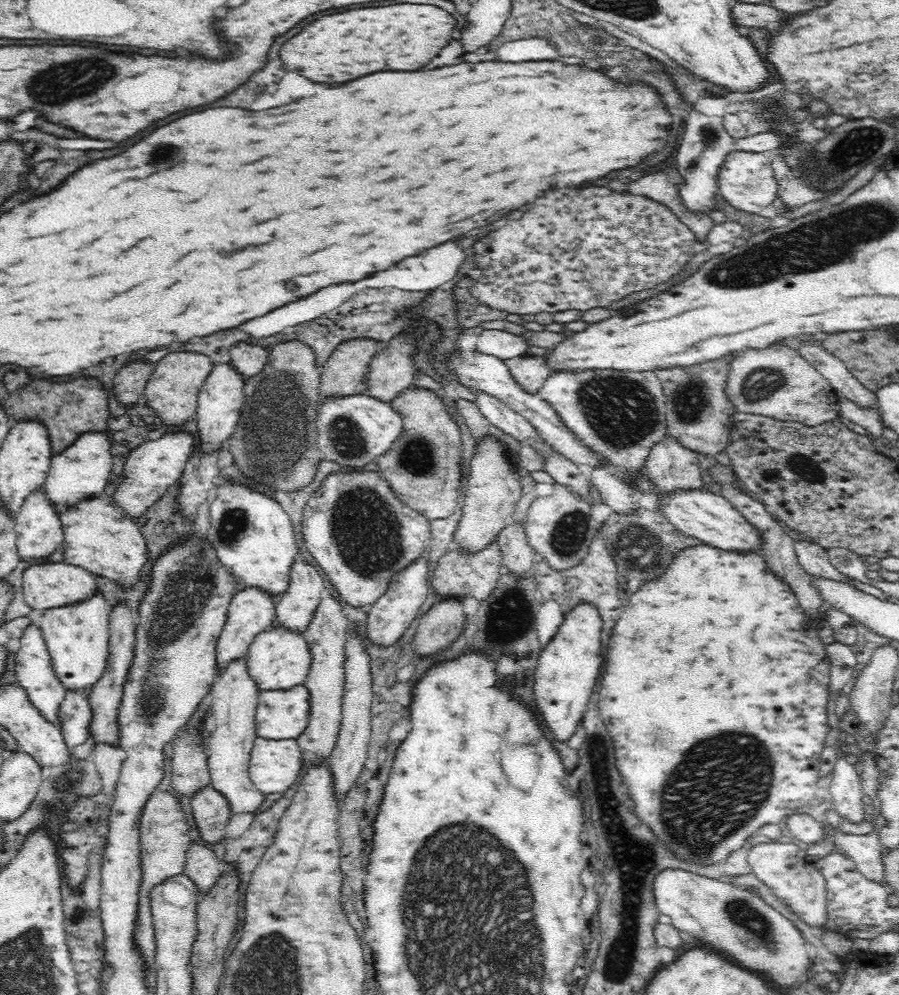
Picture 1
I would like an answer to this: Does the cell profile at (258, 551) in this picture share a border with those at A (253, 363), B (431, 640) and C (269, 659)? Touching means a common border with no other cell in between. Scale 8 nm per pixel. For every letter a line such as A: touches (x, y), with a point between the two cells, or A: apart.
A: apart
B: apart
C: apart

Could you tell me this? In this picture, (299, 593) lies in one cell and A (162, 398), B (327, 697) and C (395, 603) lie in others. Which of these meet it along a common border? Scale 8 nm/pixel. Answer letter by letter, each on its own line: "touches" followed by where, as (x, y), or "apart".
A: apart
B: touches (312, 614)
C: apart

